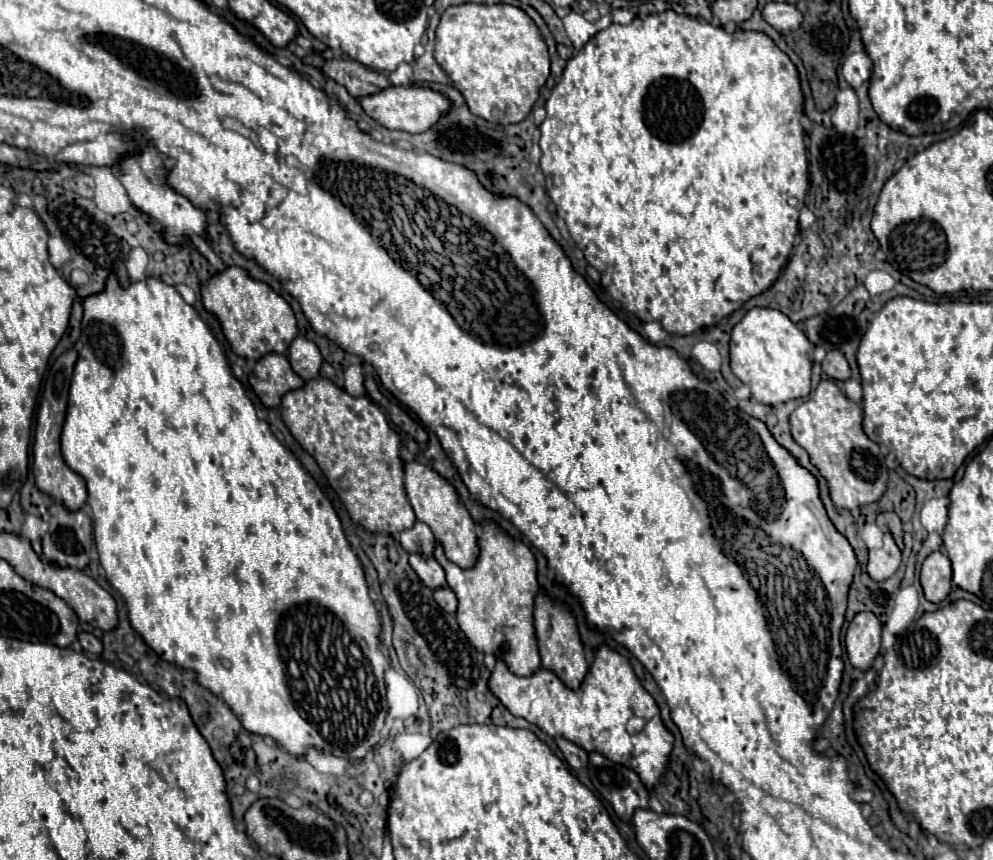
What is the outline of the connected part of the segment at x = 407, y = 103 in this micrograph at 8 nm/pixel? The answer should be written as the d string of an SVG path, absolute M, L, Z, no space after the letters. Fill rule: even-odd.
M391 86L391 88L381 90L379 94L359 98L359 102L361 102L363 110L371 118L375 118L379 124L383 124L385 128L405 130L411 134L429 130L431 126L437 124L439 118L443 118L451 110L451 100L447 96L443 96L437 90L423 88L423 86Z

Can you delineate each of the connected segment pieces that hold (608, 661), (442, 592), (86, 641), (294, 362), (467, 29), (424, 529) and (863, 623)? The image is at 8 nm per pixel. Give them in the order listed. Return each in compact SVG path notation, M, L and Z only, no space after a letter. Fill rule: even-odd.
M607 646L597 650L595 662L579 690L569 690L553 672L543 668L529 678L515 676L501 660L495 664L489 688L513 716L525 718L553 738L565 738L587 752L599 752L605 758L635 770L649 790L655 788L667 768L673 736L663 726L655 700L641 686L629 660ZM633 716L645 720L645 732L629 734L625 730L627 720Z
M439 588L439 590L435 590L433 594L435 594L437 604L439 604L443 610L447 610L449 614L455 614L455 612L457 612L457 596L453 594L451 588Z
M81 632L79 634L79 642L83 646L83 650L93 652L93 654L100 655L103 651L103 644L96 636L89 632Z
M295 338L293 344L289 346L289 354L287 354L291 368L303 378L303 380L311 380L319 376L319 368L321 368L321 352L319 348L307 340L307 338Z
M459 4L449 6L435 30L435 60L447 72L451 84L463 94L469 110L493 124L515 124L531 112L539 90L549 78L549 52L535 22L509 4Z
M415 522L413 528L401 532L401 546L409 554L423 554L433 556L435 550L435 538L433 532L425 522Z
M859 612L847 632L845 648L849 662L859 670L869 670L881 648L881 622L873 612Z

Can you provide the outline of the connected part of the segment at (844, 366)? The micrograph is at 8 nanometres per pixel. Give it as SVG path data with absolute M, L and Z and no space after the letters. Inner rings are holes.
M839 350L827 352L821 368L823 368L823 372L825 372L829 378L833 378L833 380L847 380L847 378L851 378L849 364L847 364L845 356L843 356Z

